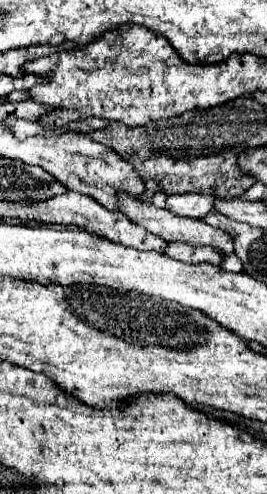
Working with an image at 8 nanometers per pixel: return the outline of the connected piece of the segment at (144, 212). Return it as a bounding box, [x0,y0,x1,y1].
[121,198,233,254]

